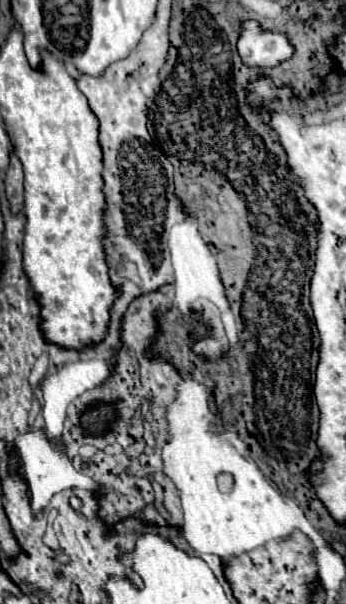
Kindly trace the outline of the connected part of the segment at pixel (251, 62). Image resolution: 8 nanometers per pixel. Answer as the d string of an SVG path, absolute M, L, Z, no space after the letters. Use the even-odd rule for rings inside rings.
M246 19L238 37L238 55L248 67L278 67L292 59L294 45L286 33L266 31L256 19Z

